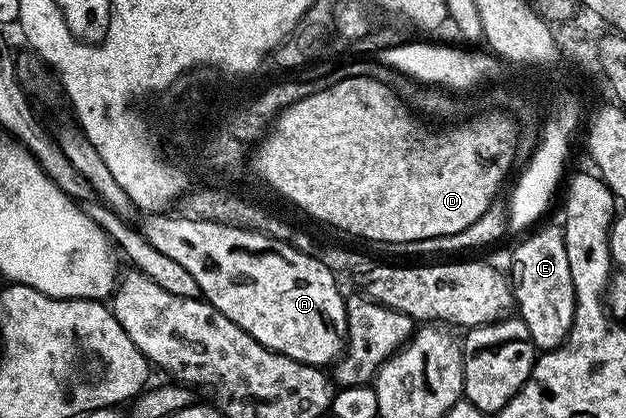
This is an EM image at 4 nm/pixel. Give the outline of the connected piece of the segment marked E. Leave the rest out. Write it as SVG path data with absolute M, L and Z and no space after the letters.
M555 224L536 232L523 236L523 241L514 249L512 288L516 313L528 327L530 342L535 350L545 351L563 345L568 339L568 331L572 331L574 288L561 228Z

